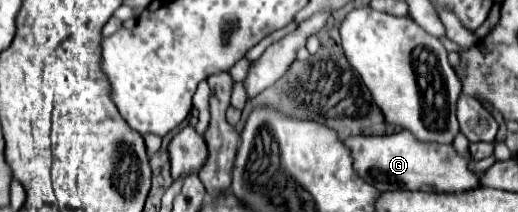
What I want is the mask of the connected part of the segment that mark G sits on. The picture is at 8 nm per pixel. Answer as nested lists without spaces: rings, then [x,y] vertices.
[[[400,131],[394,135],[384,135],[384,137],[348,137],[346,147],[352,151],[354,159],[354,169],[360,173],[360,177],[374,185],[378,191],[426,191],[426,193],[462,193],[462,191],[472,191],[480,187],[480,177],[472,167],[472,161],[468,157],[462,157],[454,145],[436,145],[436,143],[424,143],[416,141],[412,133]]]

